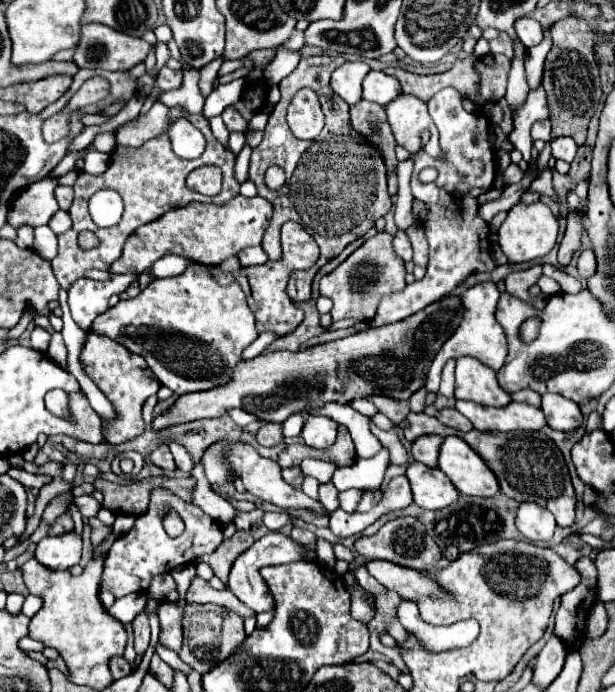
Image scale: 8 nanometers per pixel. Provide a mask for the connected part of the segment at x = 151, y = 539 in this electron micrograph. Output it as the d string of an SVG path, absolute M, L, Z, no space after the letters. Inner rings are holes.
M154 488L150 494L150 506L148 506L146 514L136 518L130 532L126 532L124 536L114 540L114 544L108 552L108 558L104 560L100 592L110 592L114 598L122 598L122 596L136 594L136 592L146 592L146 588L150 586L154 576L170 572L174 566L194 562L198 556L212 554L222 544L222 540L224 540L224 534L222 534L220 522L212 520L198 506L184 502L170 490ZM156 506L160 506L160 508L156 508ZM164 506L174 508L186 524L186 530L176 538L170 538L162 528Z

